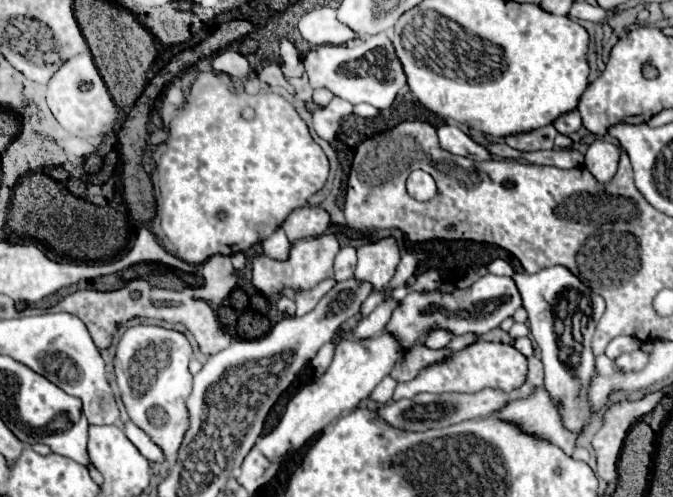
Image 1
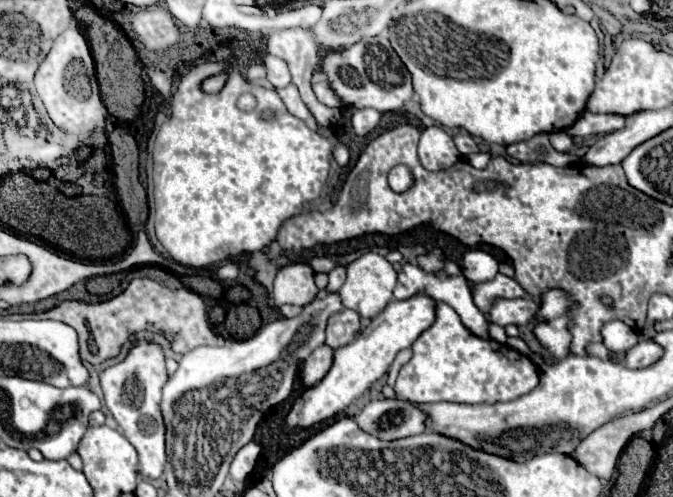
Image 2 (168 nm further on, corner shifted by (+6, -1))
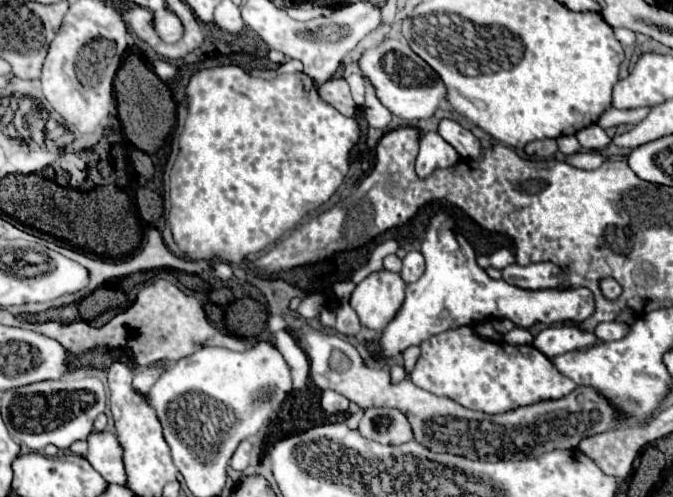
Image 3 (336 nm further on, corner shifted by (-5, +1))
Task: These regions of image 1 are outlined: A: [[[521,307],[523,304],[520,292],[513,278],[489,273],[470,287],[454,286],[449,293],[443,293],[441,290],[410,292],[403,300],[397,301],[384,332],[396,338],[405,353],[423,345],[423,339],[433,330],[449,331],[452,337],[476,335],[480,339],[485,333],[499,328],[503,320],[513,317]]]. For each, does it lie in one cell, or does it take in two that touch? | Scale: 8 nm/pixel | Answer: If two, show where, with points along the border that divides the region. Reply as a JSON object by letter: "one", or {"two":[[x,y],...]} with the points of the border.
{"A":"one"}

